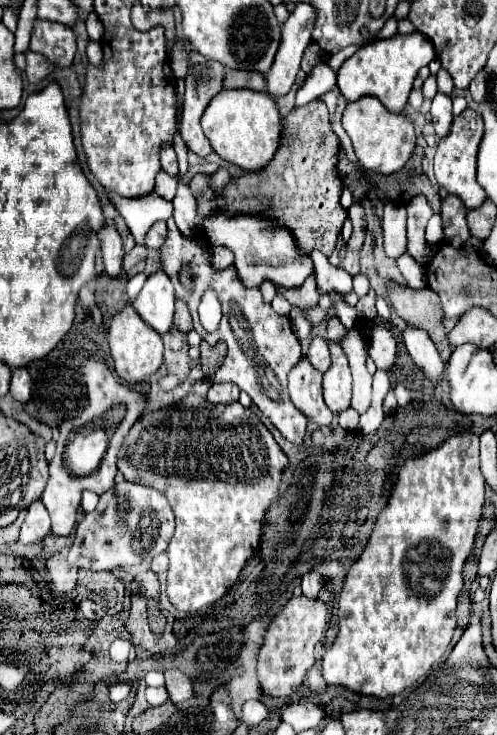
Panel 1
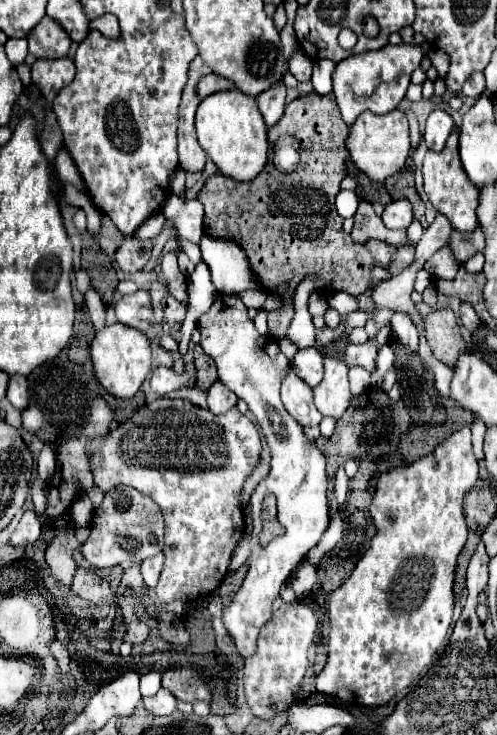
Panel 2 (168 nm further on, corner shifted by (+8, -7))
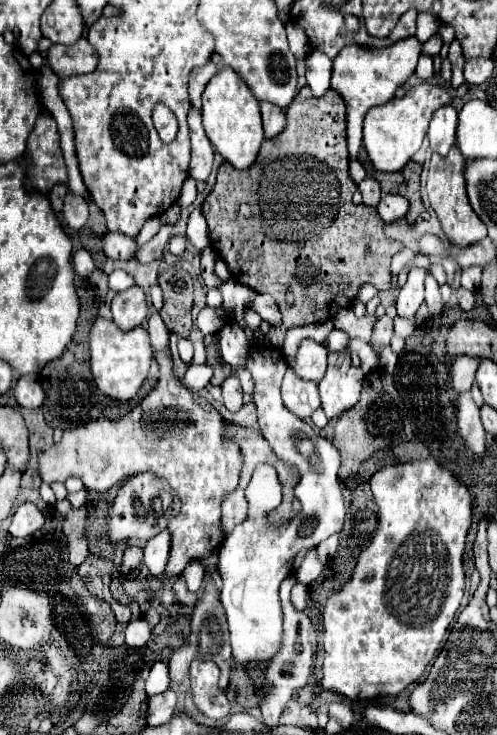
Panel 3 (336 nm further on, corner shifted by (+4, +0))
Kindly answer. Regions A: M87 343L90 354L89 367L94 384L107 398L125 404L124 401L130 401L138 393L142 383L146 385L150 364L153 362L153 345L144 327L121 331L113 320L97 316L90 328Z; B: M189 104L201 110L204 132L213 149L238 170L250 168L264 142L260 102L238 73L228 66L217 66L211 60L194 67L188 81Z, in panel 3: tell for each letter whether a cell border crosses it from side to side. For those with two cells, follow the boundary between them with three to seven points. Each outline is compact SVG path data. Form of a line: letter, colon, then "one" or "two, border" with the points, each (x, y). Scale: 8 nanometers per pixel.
A: one
B: two, border (220, 67), (205, 84), (201, 92), (201, 109)

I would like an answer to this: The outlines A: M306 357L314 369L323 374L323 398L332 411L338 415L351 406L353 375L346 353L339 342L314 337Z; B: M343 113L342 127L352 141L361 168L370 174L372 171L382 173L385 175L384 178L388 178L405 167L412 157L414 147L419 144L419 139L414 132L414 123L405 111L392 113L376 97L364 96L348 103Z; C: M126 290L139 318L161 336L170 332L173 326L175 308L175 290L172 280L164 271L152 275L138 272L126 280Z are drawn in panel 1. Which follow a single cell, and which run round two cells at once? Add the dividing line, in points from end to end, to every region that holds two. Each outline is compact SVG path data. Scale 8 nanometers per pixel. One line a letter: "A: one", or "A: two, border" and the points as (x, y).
A: two, border (329, 341), (330, 365), (323, 374)
B: one
C: two, border (147, 277), (136, 296), (130, 302)

